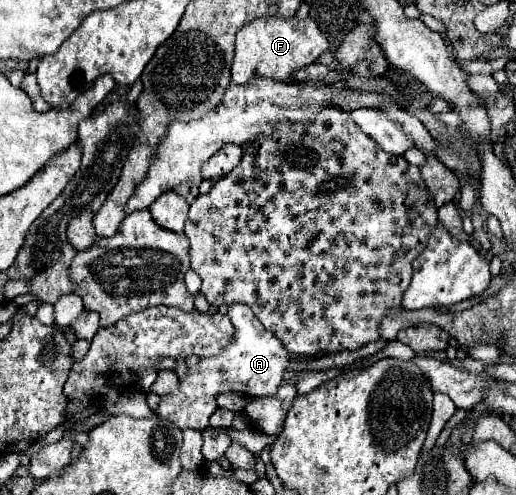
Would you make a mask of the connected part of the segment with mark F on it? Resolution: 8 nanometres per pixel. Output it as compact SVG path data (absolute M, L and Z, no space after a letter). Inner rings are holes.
M270 16L270 18L252 20L236 34L232 82L246 84L254 76L264 76L264 78L286 82L292 78L296 70L316 62L318 56L324 54L326 50L328 50L328 40L312 18L282 20L282 18Z

